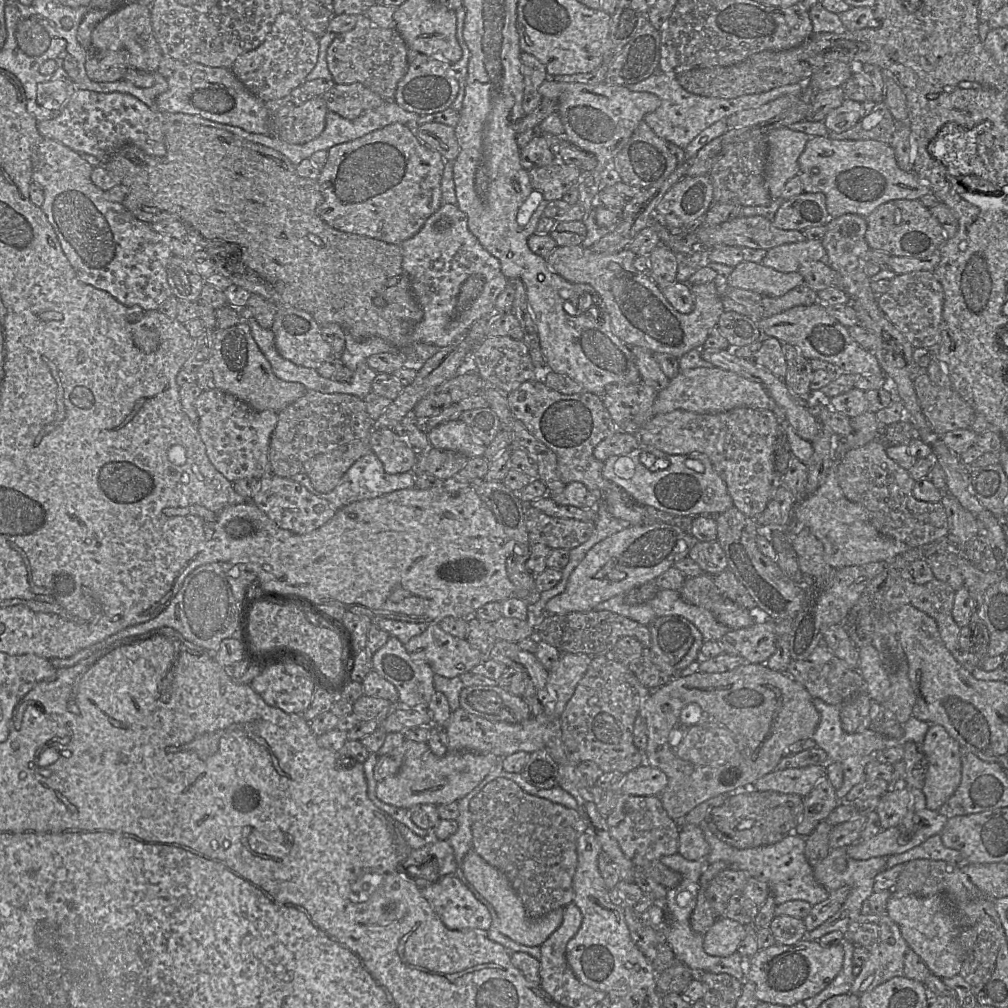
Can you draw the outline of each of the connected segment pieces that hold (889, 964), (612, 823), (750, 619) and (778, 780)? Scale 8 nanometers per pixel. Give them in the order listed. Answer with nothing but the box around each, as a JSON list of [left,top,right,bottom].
[[843,913,910,997],[607,793,680,867],[679,574,757,630],[753,765,825,798]]

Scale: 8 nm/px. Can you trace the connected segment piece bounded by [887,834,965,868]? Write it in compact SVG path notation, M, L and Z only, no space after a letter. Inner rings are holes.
M936 834L906 852L888 856L887 868L892 868L898 864L905 864L915 859L942 860L958 865L965 862L958 850L946 847L940 834Z

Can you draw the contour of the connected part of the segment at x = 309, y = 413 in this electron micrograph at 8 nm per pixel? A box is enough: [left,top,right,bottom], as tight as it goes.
[269,391,374,478]

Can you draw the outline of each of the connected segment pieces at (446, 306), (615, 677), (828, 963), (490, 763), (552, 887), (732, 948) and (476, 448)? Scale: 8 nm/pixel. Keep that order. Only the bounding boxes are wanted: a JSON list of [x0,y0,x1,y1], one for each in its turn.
[[401,203,509,347],[562,655,650,774],[746,940,843,1006],[376,740,501,809],[470,777,588,917],[704,916,748,957],[426,419,487,459]]

